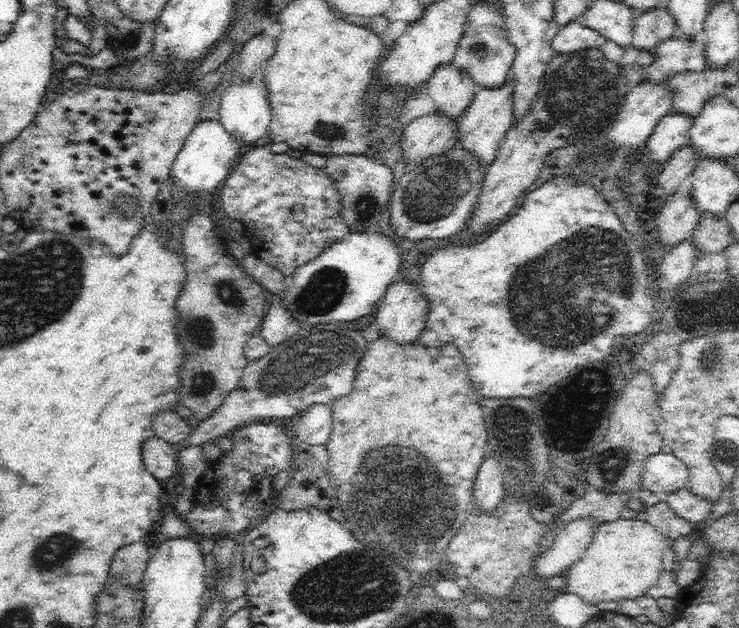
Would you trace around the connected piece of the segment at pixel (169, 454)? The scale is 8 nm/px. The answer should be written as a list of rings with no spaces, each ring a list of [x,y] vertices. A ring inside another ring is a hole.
[[[159,436],[147,438],[142,447],[145,469],[158,480],[171,477],[180,470],[178,449]]]

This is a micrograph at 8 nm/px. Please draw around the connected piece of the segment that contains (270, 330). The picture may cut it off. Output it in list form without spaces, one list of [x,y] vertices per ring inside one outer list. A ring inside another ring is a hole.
[[[284,294],[268,295],[266,314],[260,326],[260,335],[270,347],[282,344],[300,330],[301,325],[290,316],[283,303]]]

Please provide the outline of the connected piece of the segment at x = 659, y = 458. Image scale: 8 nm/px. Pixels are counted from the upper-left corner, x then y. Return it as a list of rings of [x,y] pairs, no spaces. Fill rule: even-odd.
[[[660,451],[644,461],[641,481],[642,489],[664,496],[687,486],[689,470],[674,453]]]

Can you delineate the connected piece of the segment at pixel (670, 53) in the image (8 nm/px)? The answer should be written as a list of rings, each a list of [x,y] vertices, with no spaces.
[[[678,33],[672,38],[660,41],[652,51],[654,60],[643,67],[641,80],[652,84],[667,82],[678,72],[702,72],[707,68],[705,48],[701,35],[689,38]]]

